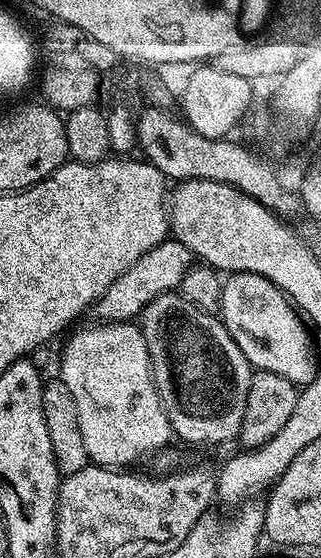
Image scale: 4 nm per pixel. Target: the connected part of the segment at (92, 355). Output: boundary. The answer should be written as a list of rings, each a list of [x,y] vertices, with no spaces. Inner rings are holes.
[[[108,321],[94,322],[94,327],[85,327],[82,331],[77,331],[65,343],[65,348],[61,351],[61,371],[59,377],[67,385],[71,392],[71,397],[75,397],[75,410],[79,412],[79,430],[83,433],[83,445],[87,445],[87,453],[90,460],[98,467],[112,467],[114,469],[129,469],[144,457],[148,451],[152,453],[160,452],[170,446],[169,439],[174,438],[173,427],[169,424],[169,418],[165,412],[164,405],[157,392],[157,387],[153,383],[153,370],[149,364],[149,354],[147,353],[147,343],[141,333],[141,328],[136,322],[126,321],[124,323],[111,323]]]

